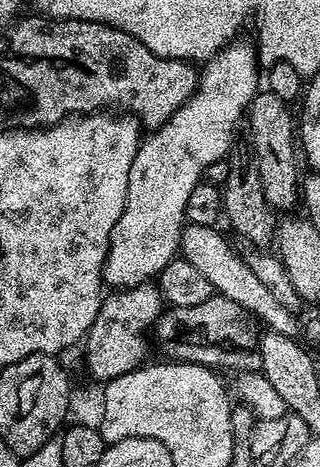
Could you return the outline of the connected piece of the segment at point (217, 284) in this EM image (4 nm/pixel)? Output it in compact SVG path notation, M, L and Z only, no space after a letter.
M187 224L182 230L181 256L208 278L208 283L212 283L215 294L232 299L253 316L256 314L271 332L295 338L300 331L297 314L284 307L276 299L276 295L273 295L268 287L264 287L264 283L256 279L256 275L252 275L252 267L248 267L245 256L241 252L238 254L236 250L230 249L229 243L217 233L218 231L212 225Z

